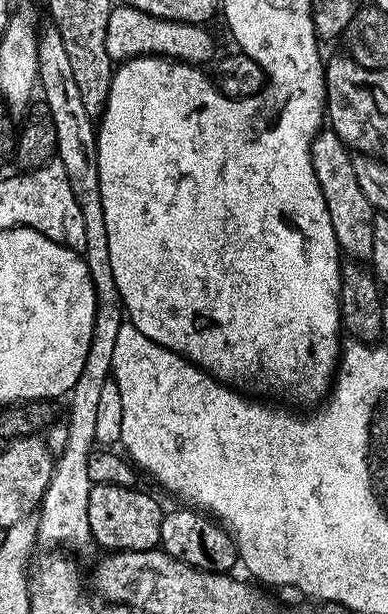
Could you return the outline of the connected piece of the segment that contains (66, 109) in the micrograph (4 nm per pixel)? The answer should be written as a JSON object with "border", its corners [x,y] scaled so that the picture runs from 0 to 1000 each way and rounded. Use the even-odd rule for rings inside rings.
{"border":[[[137,41],[113,42],[101,59],[95,112],[95,142],[108,166],[126,171],[126,184],[137,184],[137,204],[147,208],[147,262],[168,269],[188,321],[198,321],[198,334],[209,334],[209,360],[219,360],[219,406],[209,414],[229,432],[229,451],[240,451],[240,471],[250,484],[250,516],[240,516],[240,555],[229,555],[229,581],[219,581],[219,601],[209,601],[198,627],[188,627],[178,638],[183,658],[168,674],[175,692],[170,723],[139,749],[131,782],[95,827],[98,889],[214,891],[235,878],[229,803],[240,788],[229,777],[229,744],[247,726],[250,658],[260,634],[286,617],[291,567],[302,542],[322,523],[322,508],[302,458],[291,458],[291,432],[281,432],[281,379],[271,379],[271,340],[260,340],[260,295],[250,275],[255,257],[245,248],[250,207],[240,189],[219,178],[219,171],[209,171],[209,145],[198,145],[198,132],[188,127],[188,111],[168,86],[157,54]]]}

